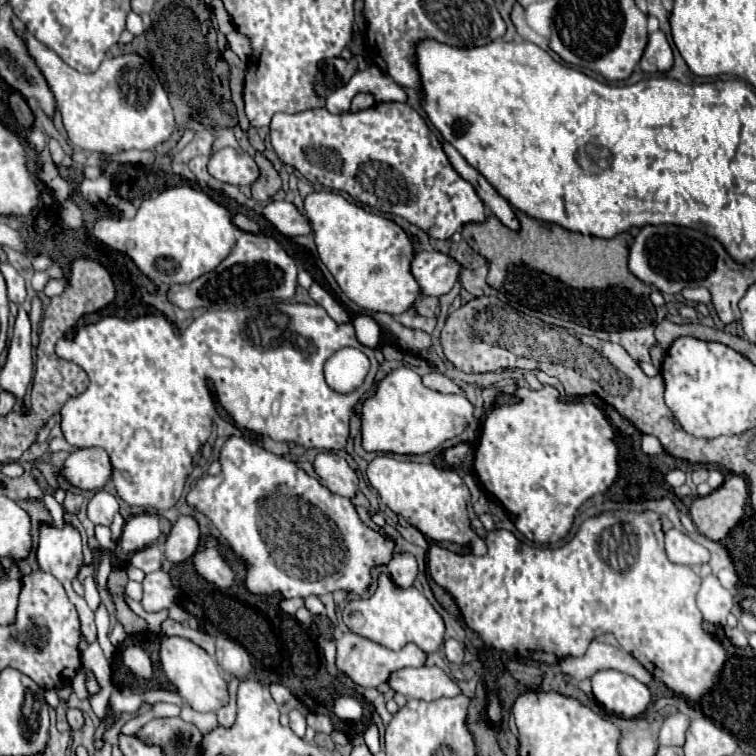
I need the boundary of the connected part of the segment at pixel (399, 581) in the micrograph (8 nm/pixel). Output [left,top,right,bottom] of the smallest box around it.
[387,553,417,587]

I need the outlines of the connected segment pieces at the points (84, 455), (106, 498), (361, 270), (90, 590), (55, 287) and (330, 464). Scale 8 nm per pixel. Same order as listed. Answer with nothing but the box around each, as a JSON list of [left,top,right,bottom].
[[63,449,113,491],[87,491,119,525],[305,191,421,315],[85,577,100,611],[43,279,67,297],[313,453,359,499]]

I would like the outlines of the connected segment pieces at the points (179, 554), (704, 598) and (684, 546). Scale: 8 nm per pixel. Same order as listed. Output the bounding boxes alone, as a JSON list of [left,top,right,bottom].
[[165,515,199,563],[697,575,733,625],[665,529,711,565]]

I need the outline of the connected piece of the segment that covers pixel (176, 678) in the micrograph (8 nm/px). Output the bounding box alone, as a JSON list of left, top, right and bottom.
[161,635,227,711]

